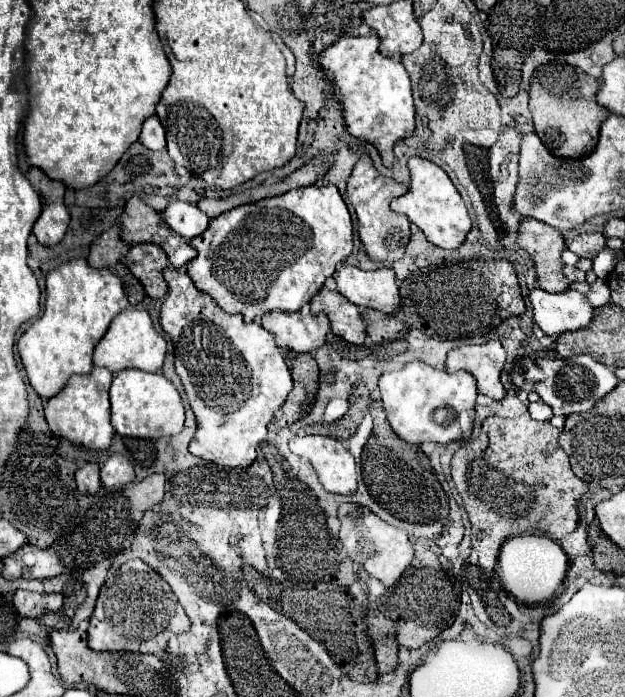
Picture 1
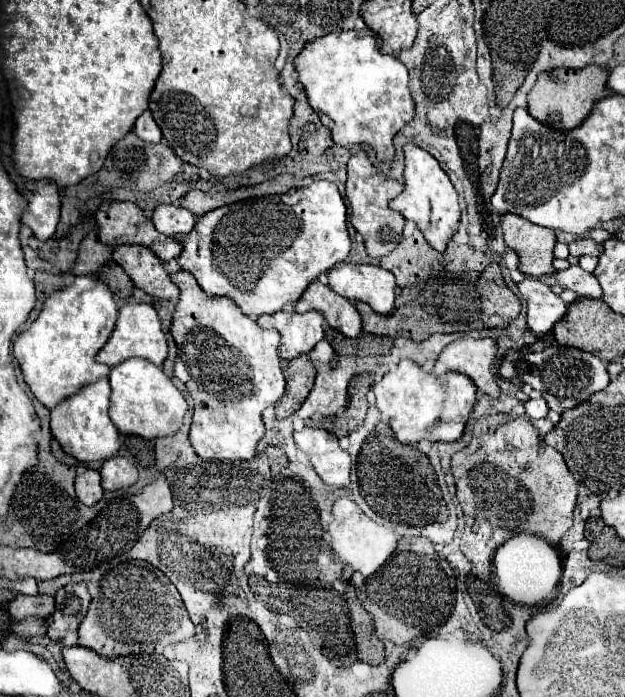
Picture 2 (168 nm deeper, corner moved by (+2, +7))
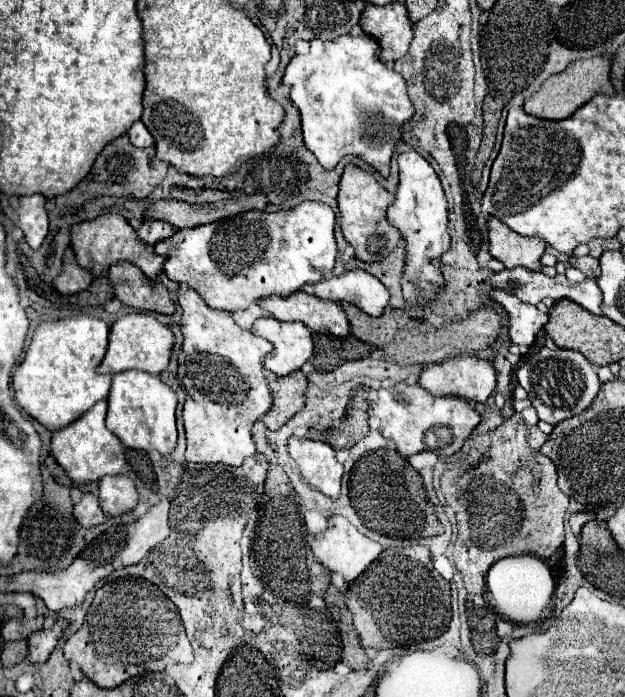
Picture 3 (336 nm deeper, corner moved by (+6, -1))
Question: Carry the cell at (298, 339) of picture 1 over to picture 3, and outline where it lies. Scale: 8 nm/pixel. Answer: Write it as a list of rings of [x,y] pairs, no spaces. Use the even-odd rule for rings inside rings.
[[[262,317],[252,325],[252,333],[274,345],[272,353],[264,359],[264,367],[276,375],[288,375],[300,369],[314,353],[312,333],[304,323],[282,323],[274,317]]]

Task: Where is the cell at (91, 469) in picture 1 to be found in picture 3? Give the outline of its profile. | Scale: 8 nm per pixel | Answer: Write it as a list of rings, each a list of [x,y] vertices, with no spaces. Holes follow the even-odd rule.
[[[84,493],[82,499],[74,505],[74,517],[84,527],[94,527],[106,519],[104,511],[98,505],[98,497],[92,493]]]

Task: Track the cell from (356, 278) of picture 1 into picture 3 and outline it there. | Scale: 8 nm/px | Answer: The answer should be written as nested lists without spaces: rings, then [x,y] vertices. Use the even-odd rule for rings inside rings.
[[[352,269],[338,277],[318,281],[314,285],[314,295],[336,303],[354,303],[372,317],[380,317],[390,301],[388,287],[380,285],[380,281],[376,281],[376,277],[368,275],[364,269]]]

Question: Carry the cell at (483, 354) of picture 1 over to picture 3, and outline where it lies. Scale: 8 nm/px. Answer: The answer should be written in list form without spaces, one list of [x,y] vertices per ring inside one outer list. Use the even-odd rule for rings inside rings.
[[[464,355],[464,357],[446,359],[444,363],[438,363],[438,365],[426,365],[424,371],[420,373],[418,383],[436,397],[458,395],[458,397],[464,397],[466,401],[484,403],[496,387],[496,371],[494,371],[494,365],[490,361],[472,357],[472,355]]]

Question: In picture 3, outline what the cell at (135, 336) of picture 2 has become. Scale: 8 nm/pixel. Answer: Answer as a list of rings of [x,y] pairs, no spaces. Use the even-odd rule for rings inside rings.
[[[128,313],[110,327],[108,351],[104,361],[98,365],[98,373],[114,375],[120,371],[138,369],[138,371],[148,371],[152,375],[158,375],[168,367],[172,345],[174,345],[174,335],[166,325],[162,325],[152,315],[146,313]]]

